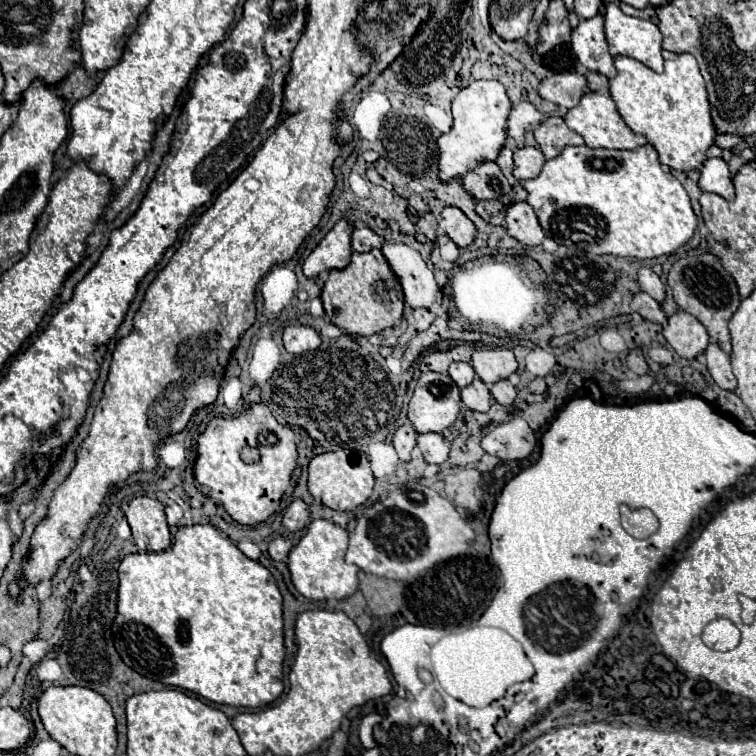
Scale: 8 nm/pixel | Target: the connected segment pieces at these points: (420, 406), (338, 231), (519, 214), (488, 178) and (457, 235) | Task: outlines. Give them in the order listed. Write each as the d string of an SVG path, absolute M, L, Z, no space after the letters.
M424 372L408 406L408 420L416 432L442 432L460 412L460 388L448 374Z
M340 220L306 258L304 276L316 278L320 272L346 268L352 254L350 234L352 234L350 224L346 220Z
M516 202L508 206L506 228L508 234L522 244L542 244L546 238L540 222L536 220L536 212L532 212L532 206L528 202Z
M496 162L480 164L462 178L462 184L470 192L470 196L480 200L500 198L512 190L512 186L508 184L506 176L500 172Z
M444 208L442 214L438 216L438 226L460 248L470 246L476 238L476 226L458 208Z

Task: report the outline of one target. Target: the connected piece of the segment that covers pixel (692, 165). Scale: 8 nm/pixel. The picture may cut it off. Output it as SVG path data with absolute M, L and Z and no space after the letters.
M680 54L676 60L668 60L664 74L656 74L628 56L618 56L614 64L618 74L610 78L610 96L628 128L648 138L658 150L662 164L672 170L698 170L706 160L706 150L712 146L716 132L696 58L692 54Z

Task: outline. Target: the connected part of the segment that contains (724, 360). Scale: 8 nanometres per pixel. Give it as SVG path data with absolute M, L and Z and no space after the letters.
M710 342L706 348L706 360L708 360L708 372L714 378L714 382L724 390L734 390L736 378L730 366L730 354L726 354L716 342Z

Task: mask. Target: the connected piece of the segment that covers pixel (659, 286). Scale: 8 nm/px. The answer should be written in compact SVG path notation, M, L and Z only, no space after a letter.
M640 268L638 270L638 284L646 294L650 294L658 302L662 302L666 298L666 286L652 268Z

